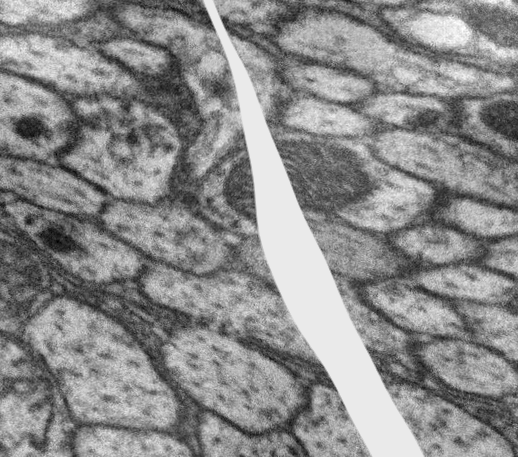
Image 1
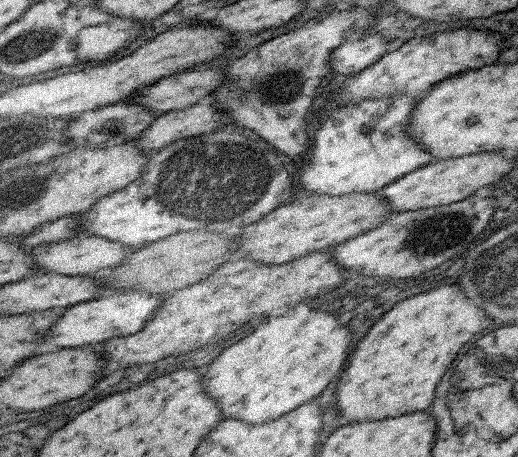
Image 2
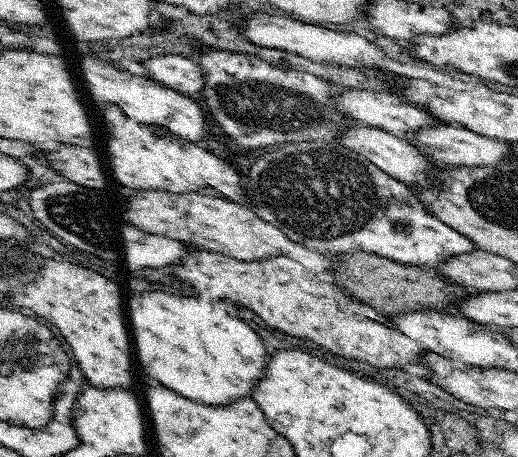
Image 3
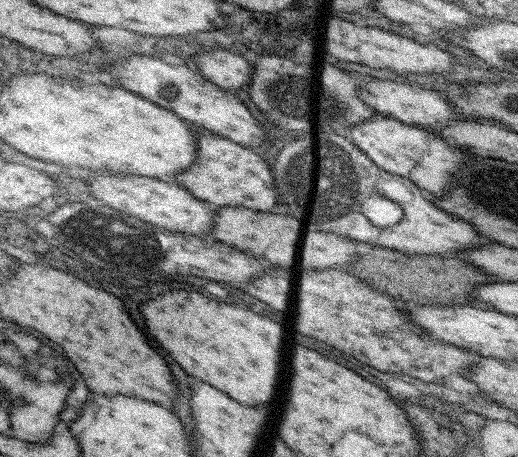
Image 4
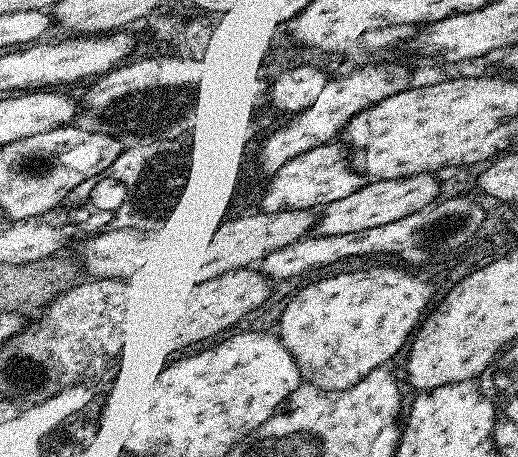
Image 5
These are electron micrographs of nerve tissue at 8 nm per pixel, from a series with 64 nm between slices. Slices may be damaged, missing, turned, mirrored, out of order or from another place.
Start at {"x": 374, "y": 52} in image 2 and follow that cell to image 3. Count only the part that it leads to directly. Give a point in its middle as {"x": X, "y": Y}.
{"x": 183, "y": 74}

